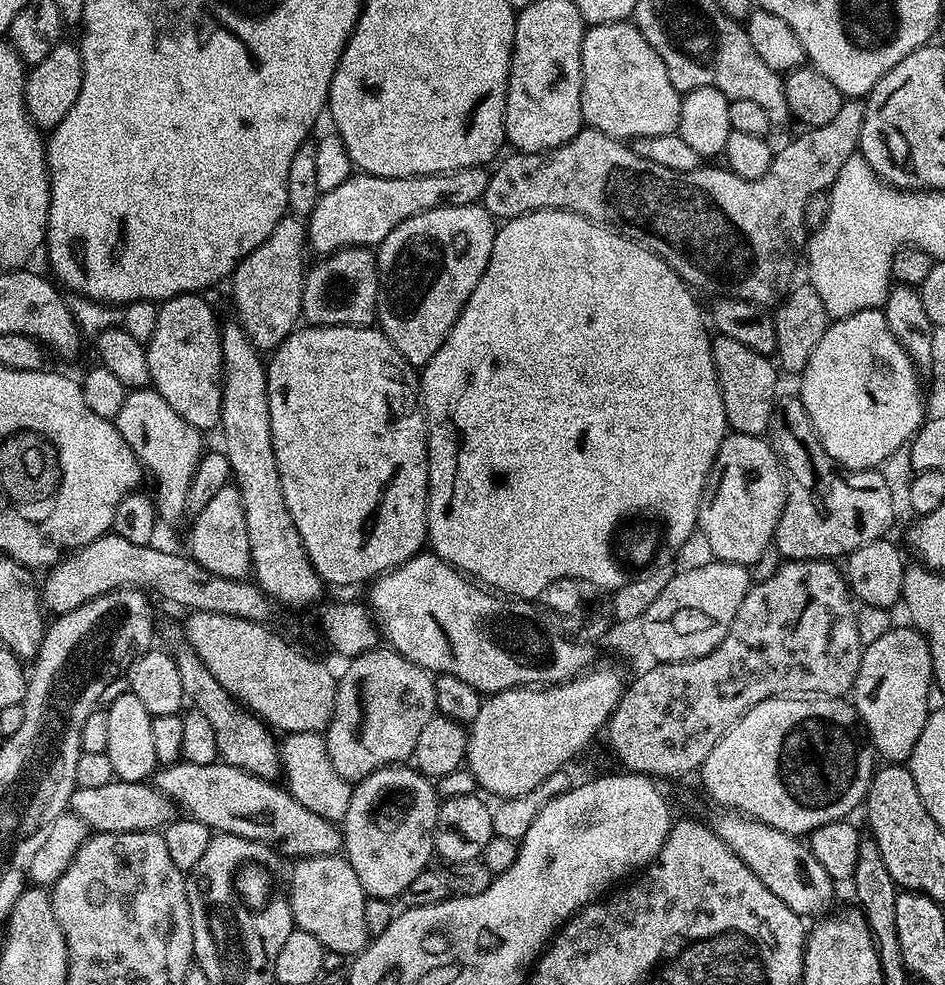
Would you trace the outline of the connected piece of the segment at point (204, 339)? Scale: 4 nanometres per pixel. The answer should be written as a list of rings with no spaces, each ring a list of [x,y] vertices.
[[[183,292],[180,296],[171,296],[159,305],[158,326],[154,326],[154,334],[148,340],[148,378],[151,387],[155,388],[170,407],[190,422],[190,426],[207,430],[215,429],[220,422],[222,410],[222,390],[224,389],[224,363],[222,362],[222,346],[220,345],[221,321],[216,321],[210,305],[200,294]]]

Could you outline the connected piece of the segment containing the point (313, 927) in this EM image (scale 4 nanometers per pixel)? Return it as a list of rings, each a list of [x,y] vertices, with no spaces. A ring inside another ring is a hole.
[[[343,855],[305,856],[292,868],[292,922],[296,928],[314,934],[326,950],[351,958],[368,945],[366,897],[354,866]]]

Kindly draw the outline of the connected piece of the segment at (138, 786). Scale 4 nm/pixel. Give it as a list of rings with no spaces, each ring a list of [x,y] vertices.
[[[111,779],[98,786],[80,786],[71,794],[69,809],[96,832],[132,833],[157,831],[170,824],[175,817],[176,806],[169,797],[149,783],[128,783]]]

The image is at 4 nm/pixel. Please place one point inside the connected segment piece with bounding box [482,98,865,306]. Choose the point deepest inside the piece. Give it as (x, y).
(720, 232)

